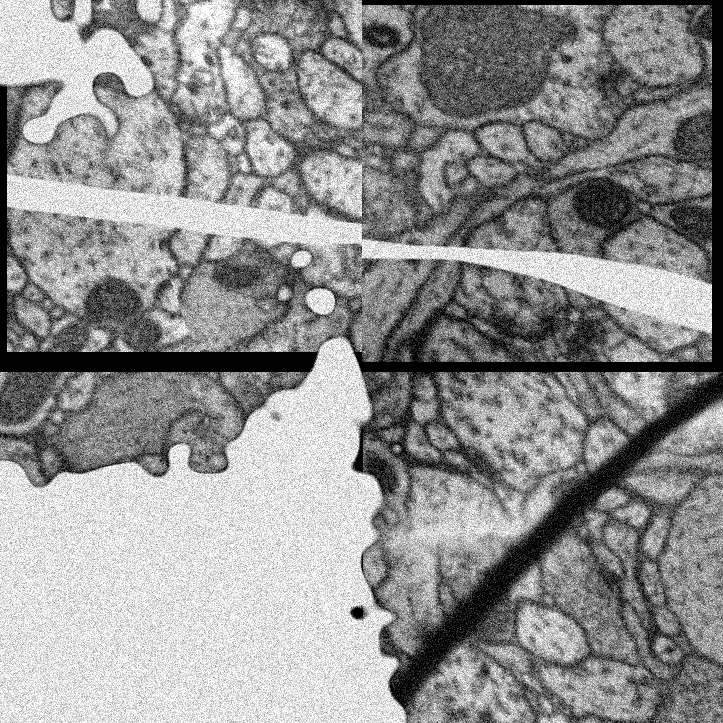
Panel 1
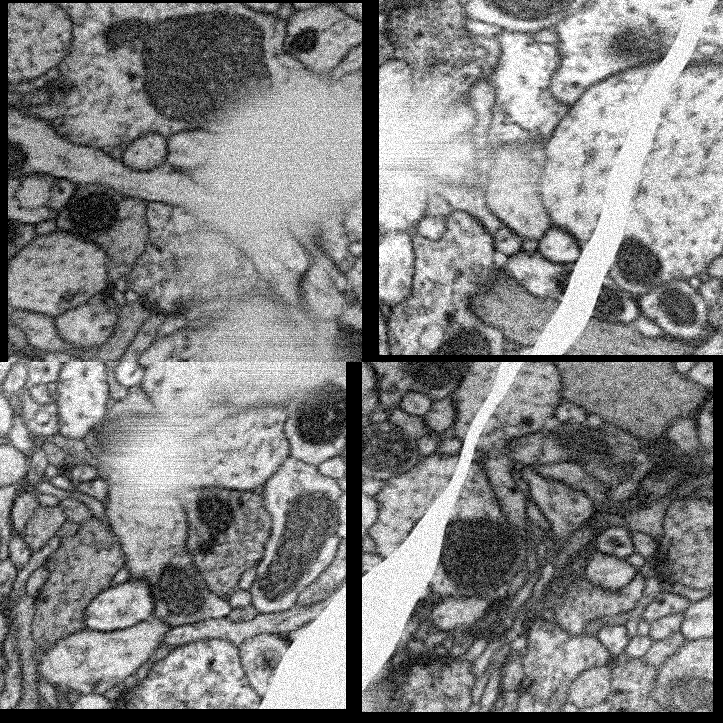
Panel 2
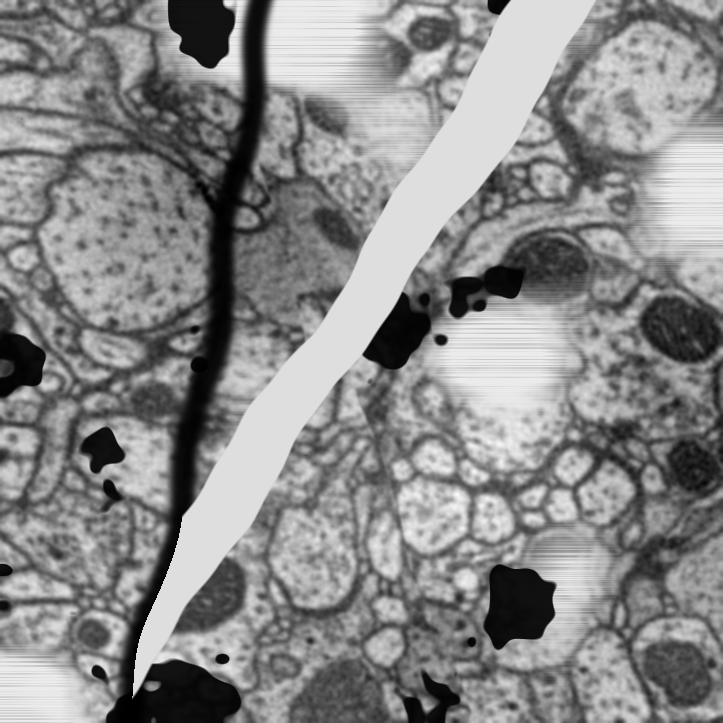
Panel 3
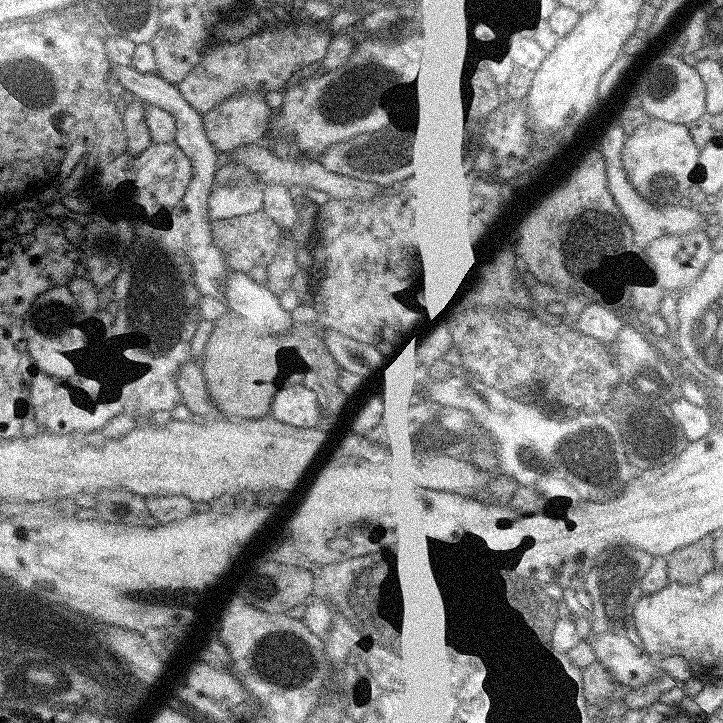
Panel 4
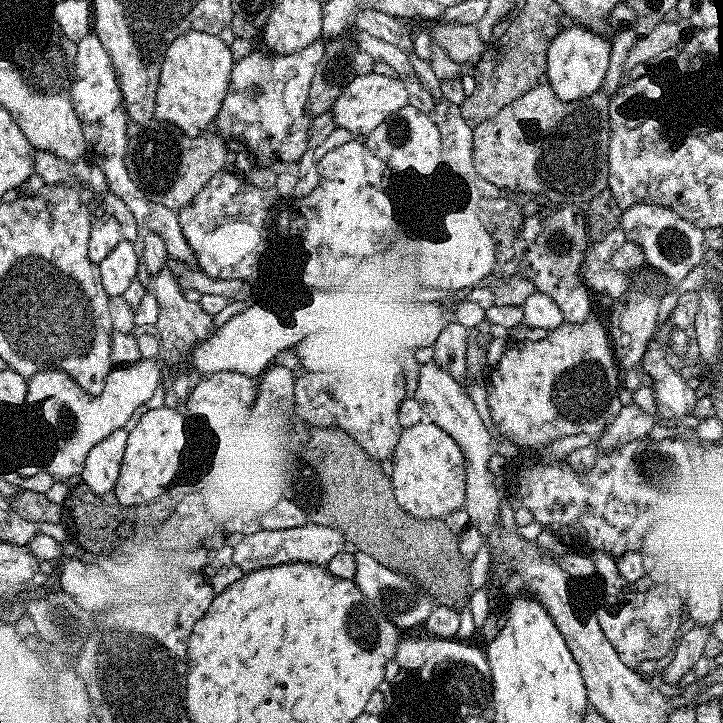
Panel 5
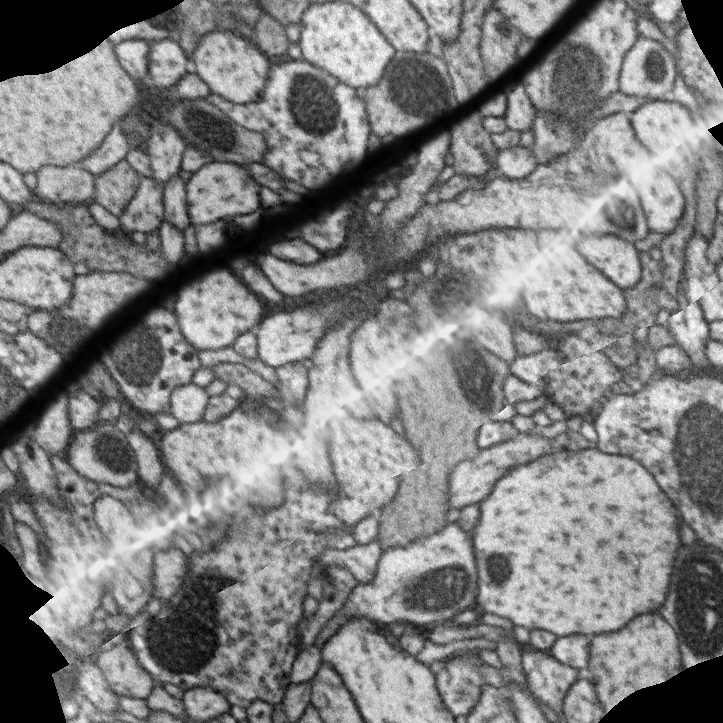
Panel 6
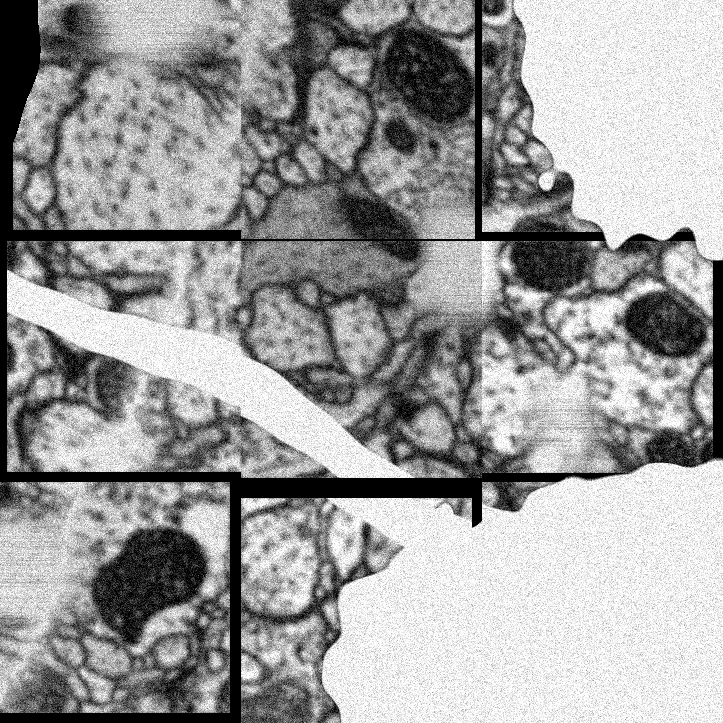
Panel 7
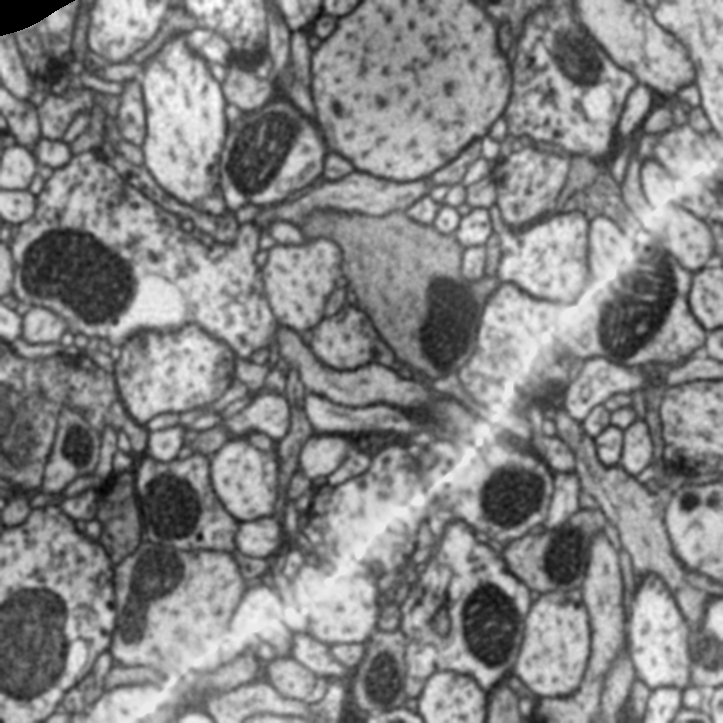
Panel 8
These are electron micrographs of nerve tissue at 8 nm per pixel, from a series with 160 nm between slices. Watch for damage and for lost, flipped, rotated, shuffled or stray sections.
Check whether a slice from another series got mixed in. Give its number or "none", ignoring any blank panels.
4

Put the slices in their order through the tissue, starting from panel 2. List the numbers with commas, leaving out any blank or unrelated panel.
2, 1, 5, 6, 8, 7, 3

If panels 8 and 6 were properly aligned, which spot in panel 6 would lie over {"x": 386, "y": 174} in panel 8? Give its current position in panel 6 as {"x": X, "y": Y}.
{"x": 488, "y": 488}

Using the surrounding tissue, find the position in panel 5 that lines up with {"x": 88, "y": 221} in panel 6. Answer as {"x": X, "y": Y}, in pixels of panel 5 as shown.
{"x": 502, "y": 48}

